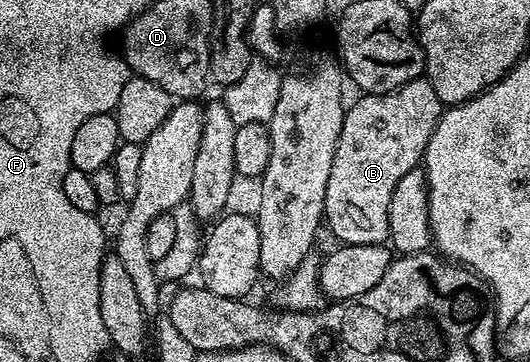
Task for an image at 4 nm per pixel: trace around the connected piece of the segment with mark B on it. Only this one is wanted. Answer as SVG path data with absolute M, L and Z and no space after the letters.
M425 78L413 80L379 96L362 94L359 97L354 105L351 103L347 107L340 138L336 142L332 174L328 174L328 190L324 198L324 224L342 244L386 244L390 239L388 202L392 202L392 190L396 190L396 182L400 182L408 170L423 163L428 138L432 138L432 130L436 130L444 105L440 98L436 98L436 90L432 90Z

